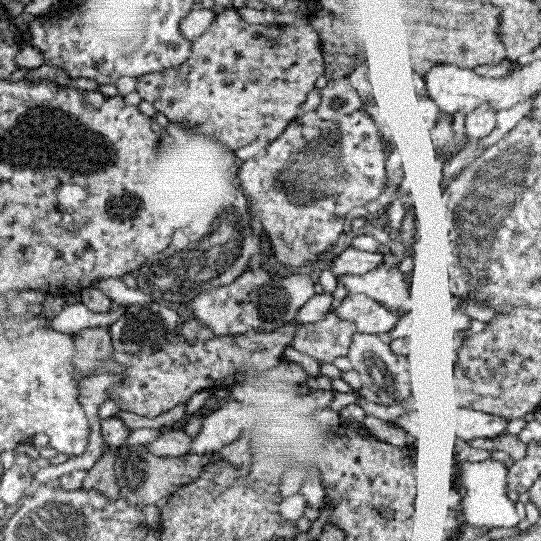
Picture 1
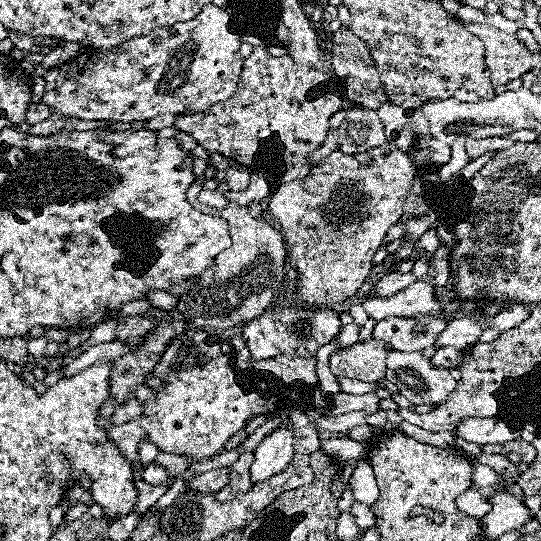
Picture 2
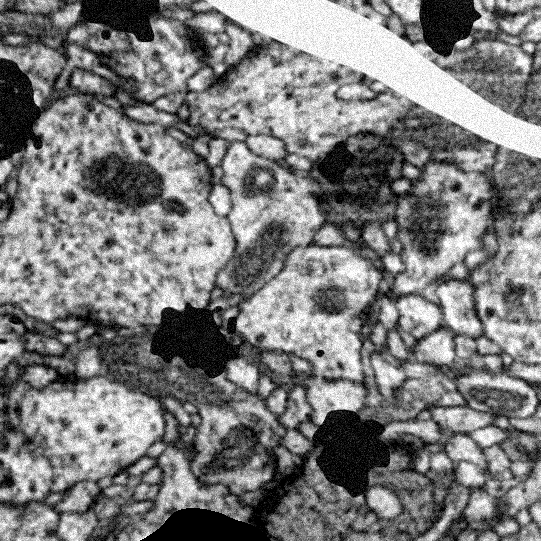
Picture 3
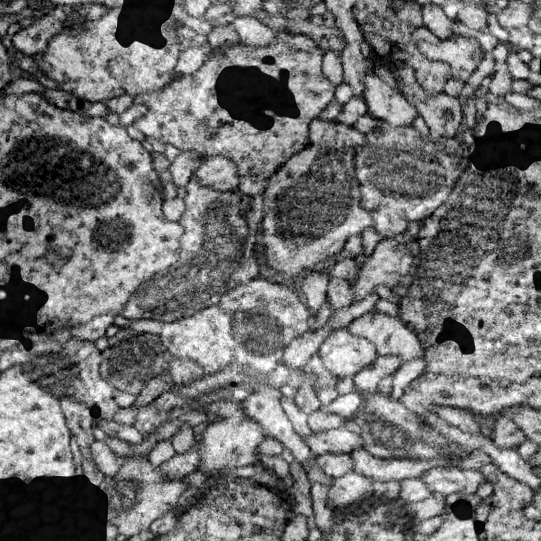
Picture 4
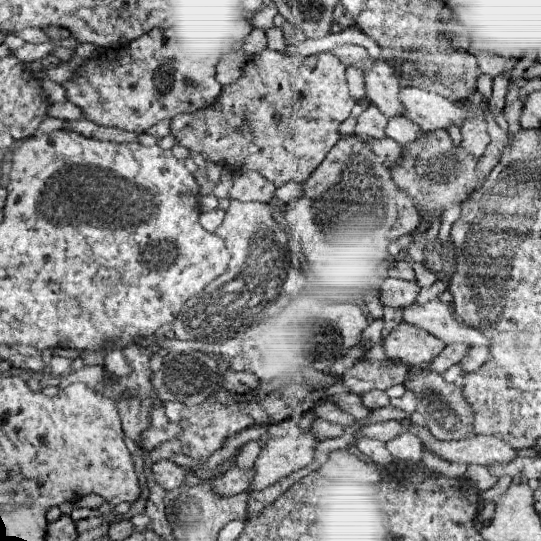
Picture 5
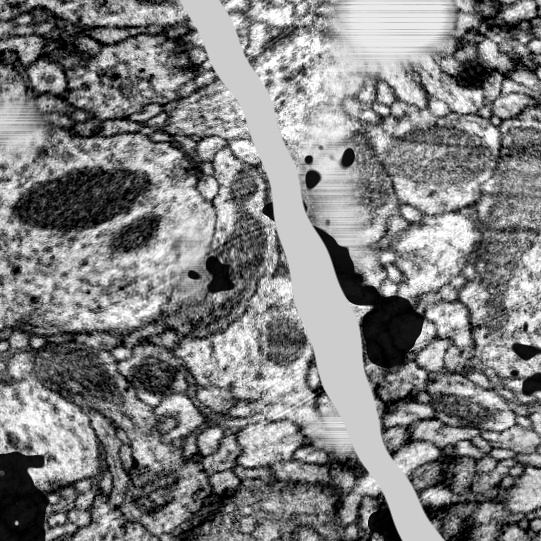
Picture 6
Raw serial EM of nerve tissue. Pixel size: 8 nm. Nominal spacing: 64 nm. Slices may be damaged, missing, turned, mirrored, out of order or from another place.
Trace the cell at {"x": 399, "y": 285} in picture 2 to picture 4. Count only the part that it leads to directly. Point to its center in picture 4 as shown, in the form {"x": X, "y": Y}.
{"x": 340, "y": 293}

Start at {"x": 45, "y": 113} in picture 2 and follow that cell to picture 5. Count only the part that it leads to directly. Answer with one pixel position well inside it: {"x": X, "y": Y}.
{"x": 67, "y": 111}

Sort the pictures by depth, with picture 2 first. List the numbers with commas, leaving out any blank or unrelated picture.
2, 1, 5, 4, 6, 3

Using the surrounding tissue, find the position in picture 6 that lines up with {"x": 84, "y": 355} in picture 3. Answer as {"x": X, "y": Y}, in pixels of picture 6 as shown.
{"x": 17, "y": 359}

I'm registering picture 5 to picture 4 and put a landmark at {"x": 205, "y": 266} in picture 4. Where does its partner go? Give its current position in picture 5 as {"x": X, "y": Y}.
{"x": 253, "y": 277}

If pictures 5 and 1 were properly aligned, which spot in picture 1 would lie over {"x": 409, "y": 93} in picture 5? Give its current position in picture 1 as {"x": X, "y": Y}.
{"x": 421, "y": 60}

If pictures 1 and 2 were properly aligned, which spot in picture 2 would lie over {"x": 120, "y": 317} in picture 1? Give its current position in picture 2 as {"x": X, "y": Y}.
{"x": 166, "y": 343}

